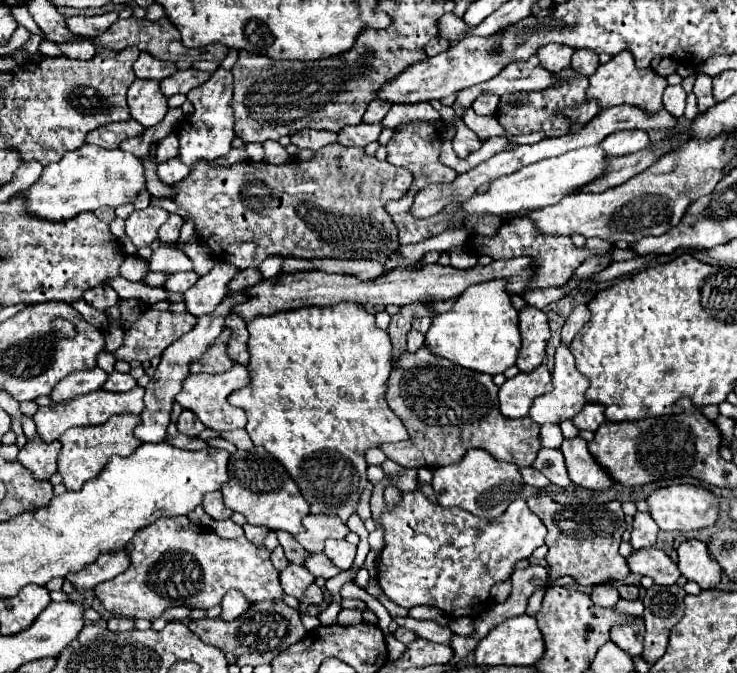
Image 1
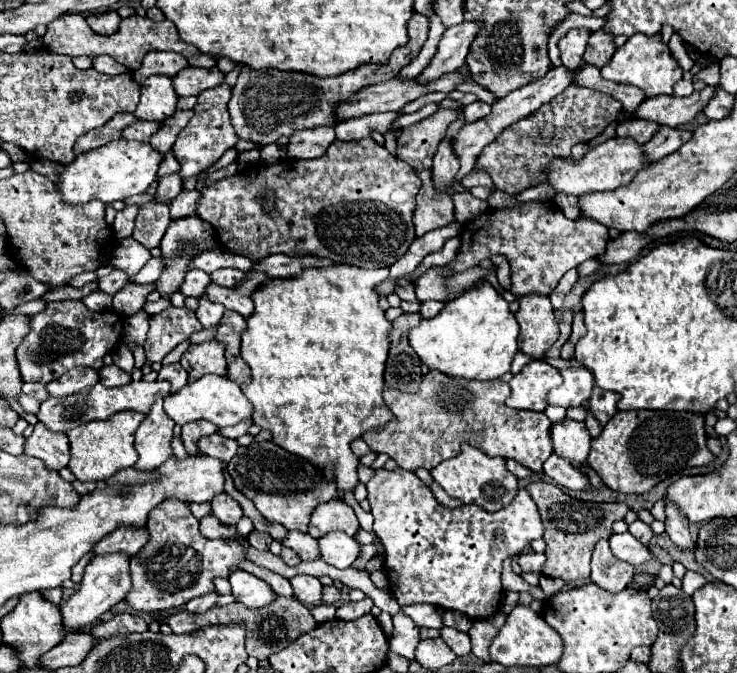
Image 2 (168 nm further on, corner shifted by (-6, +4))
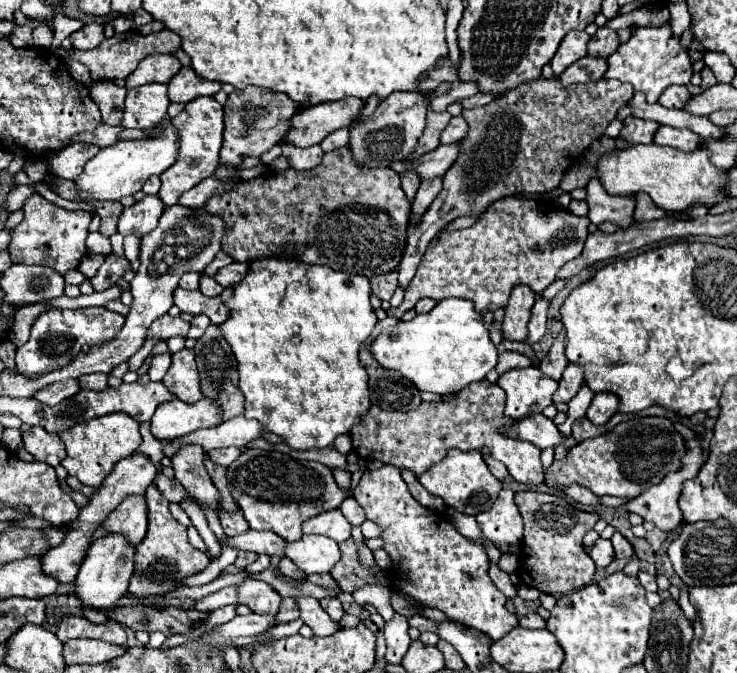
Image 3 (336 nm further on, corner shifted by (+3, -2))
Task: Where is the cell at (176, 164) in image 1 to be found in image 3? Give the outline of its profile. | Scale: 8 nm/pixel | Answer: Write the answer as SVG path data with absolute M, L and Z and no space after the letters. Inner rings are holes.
M145 195L133 207L127 207L121 213L121 219L117 223L117 231L121 235L135 233L135 235L143 237L145 233L149 233L157 227L157 221L163 211L165 211L165 205L159 199L159 195Z

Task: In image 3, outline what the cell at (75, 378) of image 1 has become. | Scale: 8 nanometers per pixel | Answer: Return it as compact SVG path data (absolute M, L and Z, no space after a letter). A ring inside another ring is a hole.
M67 379L67 381L59 381L59 383L51 383L47 387L43 387L41 391L35 393L35 399L45 403L45 405L57 405L67 397L73 397L79 391L79 379Z

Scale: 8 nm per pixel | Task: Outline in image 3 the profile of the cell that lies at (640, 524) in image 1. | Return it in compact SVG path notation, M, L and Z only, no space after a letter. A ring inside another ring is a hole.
M619 531L611 537L611 541L613 541L613 547L617 551L617 559L623 559L623 557L631 557L633 555L633 545Z

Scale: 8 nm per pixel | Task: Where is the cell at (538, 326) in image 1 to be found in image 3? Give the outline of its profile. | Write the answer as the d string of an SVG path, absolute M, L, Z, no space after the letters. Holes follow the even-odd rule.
M517 285L509 297L509 303L505 307L505 319L503 319L503 337L507 341L525 341L529 331L527 323L531 319L531 309L535 305L537 295L525 287Z

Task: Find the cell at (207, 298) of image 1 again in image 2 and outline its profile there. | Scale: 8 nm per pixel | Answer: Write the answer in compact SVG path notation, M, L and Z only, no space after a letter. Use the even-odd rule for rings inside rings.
M200 297L198 301L200 301L200 307L196 311L196 317L202 323L202 327L214 327L214 325L218 325L220 319L222 319L224 307L216 305L212 301L206 301L206 297Z

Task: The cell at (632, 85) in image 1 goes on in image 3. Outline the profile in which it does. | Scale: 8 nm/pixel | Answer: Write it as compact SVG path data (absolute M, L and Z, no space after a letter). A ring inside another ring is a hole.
M665 25L661 29L641 27L633 31L631 39L607 59L607 71L605 79L619 79L621 83L633 85L635 91L643 91L647 95L649 103L657 103L661 91L669 85L685 85L689 83L693 71L691 71L691 59L687 55L687 49L679 45L679 39L673 37L671 27Z

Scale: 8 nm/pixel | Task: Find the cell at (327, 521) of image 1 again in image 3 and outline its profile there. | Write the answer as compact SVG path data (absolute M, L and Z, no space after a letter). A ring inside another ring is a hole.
M333 509L333 511L323 511L321 515L307 519L303 523L303 533L305 535L309 535L309 533L325 535L337 543L343 543L351 537L351 525L339 509Z

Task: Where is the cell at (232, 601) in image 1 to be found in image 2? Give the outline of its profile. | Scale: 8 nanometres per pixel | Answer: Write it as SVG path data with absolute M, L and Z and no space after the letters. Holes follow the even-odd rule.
M234 569L234 573L230 573L228 579L232 583L232 595L246 607L264 607L278 597L266 581L242 569Z

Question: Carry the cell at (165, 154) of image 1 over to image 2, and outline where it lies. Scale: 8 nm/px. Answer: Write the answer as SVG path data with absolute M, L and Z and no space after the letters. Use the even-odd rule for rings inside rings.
M166 153L166 159L160 163L160 169L158 169L158 177L166 177L170 173L178 173L180 171L180 165L176 161L176 157L172 153Z

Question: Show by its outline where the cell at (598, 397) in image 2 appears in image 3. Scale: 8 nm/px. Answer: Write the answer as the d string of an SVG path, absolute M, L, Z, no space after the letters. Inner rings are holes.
M597 393L587 409L587 419L593 425L603 425L607 423L615 413L617 413L619 399L613 393Z

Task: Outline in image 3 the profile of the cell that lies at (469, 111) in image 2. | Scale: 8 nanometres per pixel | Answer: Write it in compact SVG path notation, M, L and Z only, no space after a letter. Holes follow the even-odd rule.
M459 115L459 117L453 117L449 121L449 125L445 127L445 131L441 133L441 143L455 143L455 141L461 141L469 131L469 125L465 123L465 119Z

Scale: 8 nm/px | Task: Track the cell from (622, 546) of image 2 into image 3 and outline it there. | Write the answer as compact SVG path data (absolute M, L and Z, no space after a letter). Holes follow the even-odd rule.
M597 539L597 543L589 549L589 557L595 561L597 567L607 567L609 563L615 561L615 551L609 539Z

